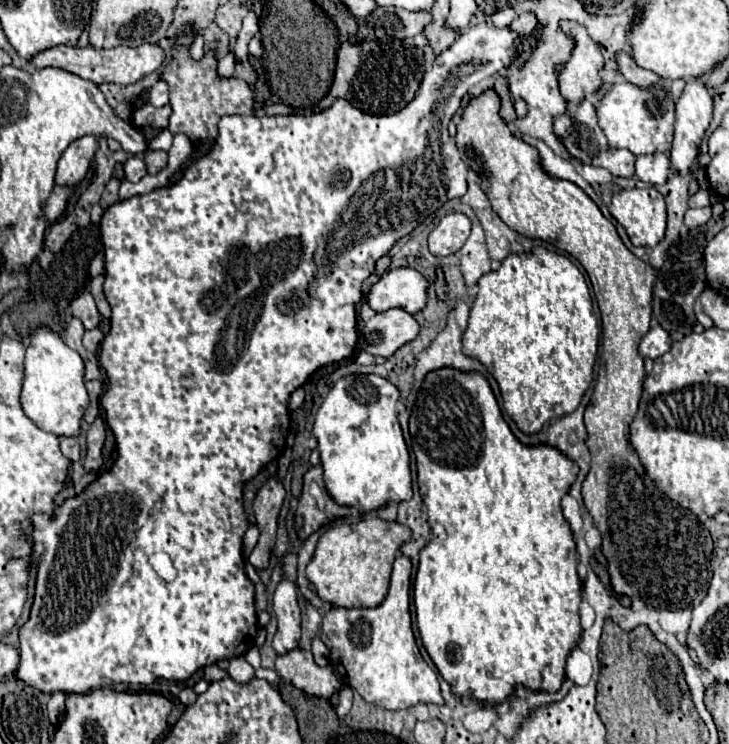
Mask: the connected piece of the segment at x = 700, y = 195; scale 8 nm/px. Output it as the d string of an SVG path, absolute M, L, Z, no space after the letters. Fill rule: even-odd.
M698 190L694 196L690 196L688 206L690 206L690 208L704 208L704 206L710 206L710 192L708 192L708 190Z

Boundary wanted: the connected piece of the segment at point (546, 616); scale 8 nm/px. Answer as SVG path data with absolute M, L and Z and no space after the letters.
M448 366L432 370L424 376L422 388L418 390L416 402L410 410L410 436L412 436L412 450L416 456L416 468L418 468L418 488L420 488L420 496L424 498L428 524L432 528L432 540L420 550L420 566L414 580L416 620L418 620L418 630L420 630L420 638L424 642L426 652L430 654L442 678L452 686L454 694L474 696L482 704L484 700L494 700L496 704L506 702L508 696L514 694L516 686L526 686L528 690L556 692L566 676L564 674L566 658L582 634L580 614L578 614L580 600L582 600L582 582L576 574L576 564L578 564L576 542L574 542L570 524L562 516L562 506L560 506L562 496L570 490L572 482L576 480L578 466L554 446L522 444L512 434L506 420L502 418L500 406L496 402L496 396L488 380L480 372L462 372Z

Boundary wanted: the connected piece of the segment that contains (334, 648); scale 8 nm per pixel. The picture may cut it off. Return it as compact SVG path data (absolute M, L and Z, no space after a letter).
M404 554L396 556L392 580L390 580L390 592L386 600L376 608L332 608L324 620L322 620L322 632L320 638L326 644L330 652L330 662L334 670L340 674L344 684L354 688L368 704L386 708L386 710L406 710L410 706L416 706L420 702L424 704L444 704L444 698L440 694L438 676L434 670L424 662L420 656L420 650L416 646L416 638L412 632L412 618L410 618L410 572L412 564Z

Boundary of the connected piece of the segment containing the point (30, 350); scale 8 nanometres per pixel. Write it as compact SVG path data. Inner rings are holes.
M48 328L36 330L30 338L30 346L26 348L20 404L24 414L38 428L56 436L80 434L80 420L88 408L88 394L84 388L84 362L76 350L68 348L64 340Z

